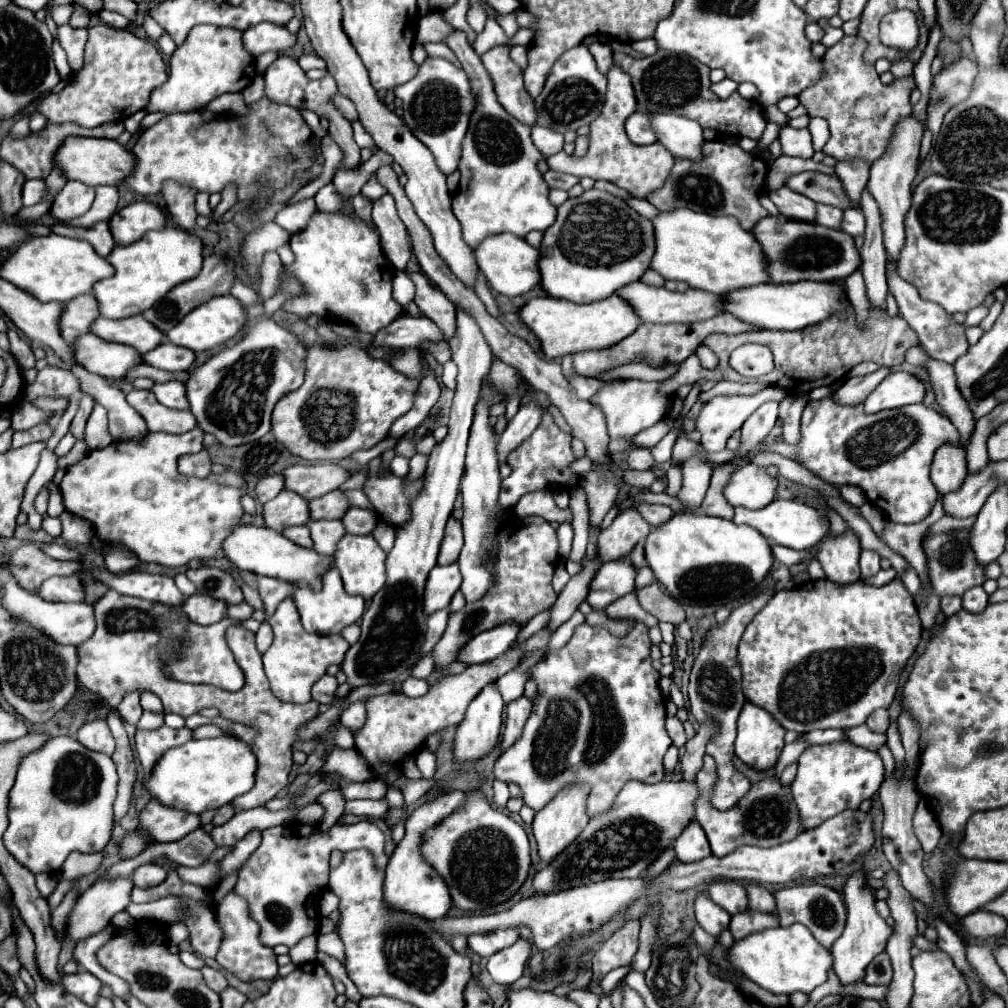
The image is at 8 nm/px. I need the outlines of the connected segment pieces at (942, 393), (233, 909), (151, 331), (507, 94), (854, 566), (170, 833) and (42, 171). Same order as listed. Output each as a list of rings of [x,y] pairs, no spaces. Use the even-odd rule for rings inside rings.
[[[929,358],[923,364],[923,368],[929,374],[929,382],[935,392],[935,402],[941,406],[943,414],[955,424],[955,428],[961,434],[963,444],[967,444],[967,440],[971,438],[971,432],[975,428],[975,418],[971,416],[967,402],[963,400],[959,388],[955,386],[953,366]]]
[[[229,892],[219,904],[217,904],[217,922],[225,932],[221,950],[217,954],[217,962],[233,972],[235,976],[239,976],[243,982],[251,982],[251,980],[273,980],[277,976],[277,956],[273,952],[273,948],[267,948],[265,944],[261,944],[259,940],[259,926],[253,924],[251,916],[247,914],[247,902],[237,896],[235,892]]]
[[[141,314],[123,320],[109,320],[99,316],[91,324],[91,332],[107,342],[119,342],[139,348],[141,354],[151,352],[151,348],[157,348],[165,340],[165,334],[159,332],[159,328],[147,322]]]
[[[509,44],[493,46],[481,56],[481,60],[493,80],[493,88],[495,88],[499,104],[519,122],[533,126],[535,124],[535,104],[523,86],[523,72],[511,60],[509,50],[511,50]]]
[[[847,530],[839,538],[827,536],[821,540],[821,550],[817,554],[817,560],[821,562],[827,580],[847,586],[861,580],[859,574],[859,540],[853,534],[853,530]]]
[[[151,798],[147,806],[139,812],[139,824],[157,842],[181,840],[183,836],[201,826],[197,814],[189,814],[177,808],[167,808],[155,798]]]
[[[111,122],[111,124],[101,124],[93,130],[81,128],[75,124],[61,124],[61,126],[49,126],[39,134],[29,134],[23,140],[11,140],[3,136],[3,148],[1,156],[9,158],[9,162],[25,176],[25,178],[47,178],[47,174],[53,168],[53,156],[59,150],[59,146],[69,138],[69,136],[85,136],[85,138],[117,138],[125,130],[123,122]]]

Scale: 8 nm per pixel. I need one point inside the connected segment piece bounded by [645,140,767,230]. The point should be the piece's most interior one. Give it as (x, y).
(725, 182)

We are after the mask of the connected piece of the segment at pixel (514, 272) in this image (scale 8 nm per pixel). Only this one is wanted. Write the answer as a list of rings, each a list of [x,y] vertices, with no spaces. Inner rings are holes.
[[[497,234],[497,236],[485,238],[475,248],[475,258],[477,258],[477,266],[485,274],[489,286],[495,292],[503,294],[503,296],[513,298],[513,296],[525,294],[531,288],[541,284],[541,276],[539,276],[539,250],[533,248],[531,244],[527,244],[523,238],[519,238],[515,234]]]

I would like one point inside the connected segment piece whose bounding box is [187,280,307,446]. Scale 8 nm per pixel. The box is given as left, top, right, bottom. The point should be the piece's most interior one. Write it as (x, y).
(232, 395)

